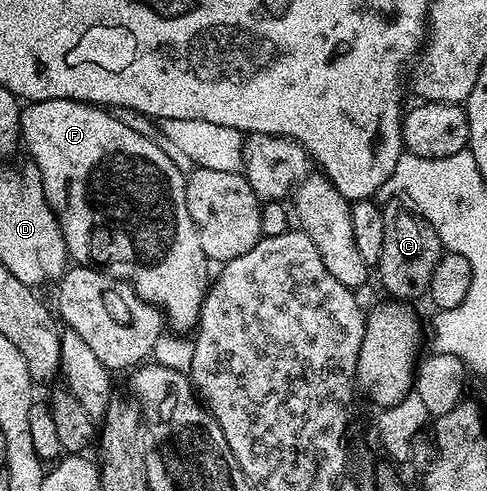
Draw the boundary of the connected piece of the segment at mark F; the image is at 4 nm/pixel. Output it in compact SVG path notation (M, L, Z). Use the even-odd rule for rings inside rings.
M38 99L32 102L29 102L27 106L21 110L20 113L20 134L22 136L22 143L23 146L28 146L28 151L32 154L31 162L34 164L37 171L40 173L40 180L42 181L42 185L44 186L44 196L48 198L48 204L52 206L53 211L56 212L59 221L60 221L60 228L62 229L62 233L64 234L64 240L66 241L66 245L68 246L68 253L69 256L77 264L84 265L84 264L92 264L95 265L99 270L109 274L112 276L113 279L121 282L121 283L128 283L130 284L133 289L136 290L136 294L140 296L140 298L146 300L146 302L152 304L153 307L160 308L161 312L166 316L166 323L169 328L173 332L176 333L188 333L193 330L197 326L198 320L200 318L200 304L202 302L201 296L198 294L195 295L194 292L188 291L184 292L184 287L201 287L201 289L207 288L210 283L210 275L208 279L208 267L210 267L210 261L204 256L204 250L202 249L202 245L198 241L198 229L194 225L194 221L190 217L190 209L186 209L186 175L185 172L182 170L180 172L180 167L178 164L175 163L174 160L171 159L173 156L169 154L167 150L166 152L163 151L162 148L159 147L158 144L155 143L152 139L147 139L146 136L143 135L140 131L135 131L134 128L131 127L128 123L123 123L120 119L115 119L113 112L111 110L105 109L103 106L100 105L93 105L90 103L79 103L76 99Z

